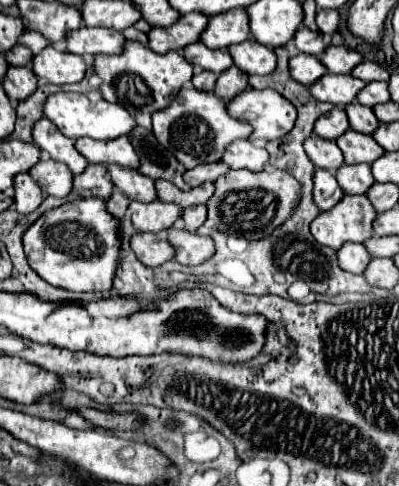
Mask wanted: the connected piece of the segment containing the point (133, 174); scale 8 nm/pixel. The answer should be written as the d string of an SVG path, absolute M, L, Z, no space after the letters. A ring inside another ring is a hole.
M109 166L109 176L115 182L115 186L129 196L131 200L137 202L155 202L155 182L151 178L147 178L145 174L141 174L139 170L131 170L131 168L123 168L123 166Z

